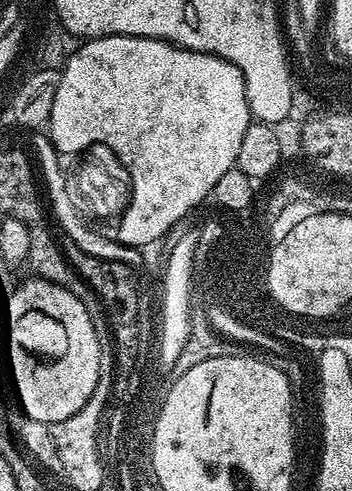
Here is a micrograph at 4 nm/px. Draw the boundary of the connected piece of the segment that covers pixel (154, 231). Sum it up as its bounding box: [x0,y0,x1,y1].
[47,36,251,246]

